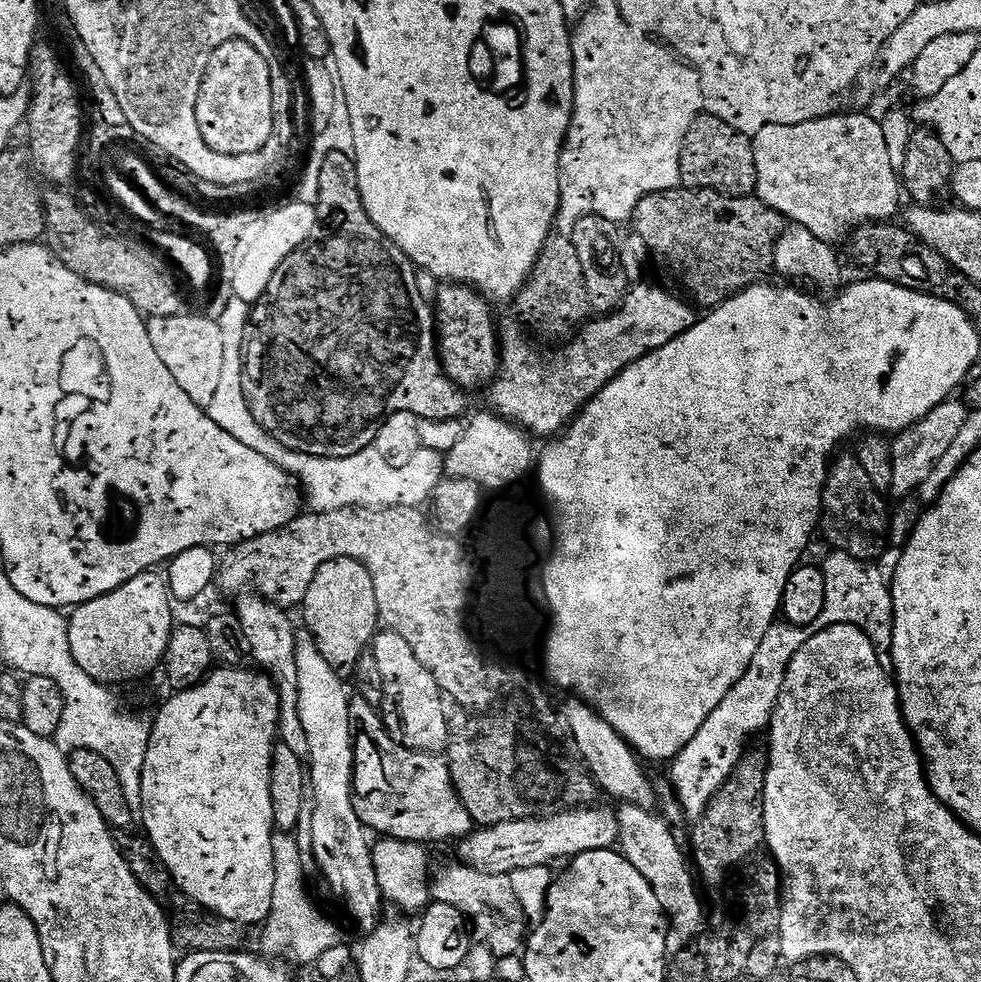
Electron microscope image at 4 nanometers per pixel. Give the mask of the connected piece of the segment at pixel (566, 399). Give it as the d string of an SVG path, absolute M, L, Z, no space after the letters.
M633 283L615 312L589 319L565 343L569 344L564 352L543 356L514 325L508 324L505 328L503 325L498 332L502 345L500 371L490 384L491 411L533 437L555 437L611 380L618 378L622 370L649 352L674 342L683 332L689 332L698 319L697 313L692 313L693 305L648 283Z

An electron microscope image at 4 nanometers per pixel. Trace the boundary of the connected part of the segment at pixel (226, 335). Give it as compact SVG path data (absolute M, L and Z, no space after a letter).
M232 296L229 304L218 313L220 329L222 330L222 379L214 394L214 402L210 402L207 408L208 417L226 434L238 438L242 446L250 446L250 450L258 450L266 458L273 460L277 466L285 470L291 469L294 454L290 449L283 448L277 440L269 434L254 418L250 406L246 402L246 390L244 389L244 346L250 323L250 305L242 302L242 298Z

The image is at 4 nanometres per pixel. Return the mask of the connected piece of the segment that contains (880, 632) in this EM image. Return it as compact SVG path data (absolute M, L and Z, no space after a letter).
M833 551L831 555L828 572L826 568L822 576L822 596L828 599L828 616L824 616L824 628L830 626L828 620L858 626L876 648L878 662L882 662L884 668L891 669L894 610L890 585L883 581L875 563L855 560L845 552Z

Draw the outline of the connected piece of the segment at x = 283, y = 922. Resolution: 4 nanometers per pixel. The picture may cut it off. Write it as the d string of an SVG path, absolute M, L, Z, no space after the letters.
M277 831L274 842L274 898L268 919L262 925L259 951L268 958L289 956L296 964L315 965L316 961L342 942L340 928L308 897L308 884L304 881L304 860L300 857L301 841L295 835Z

